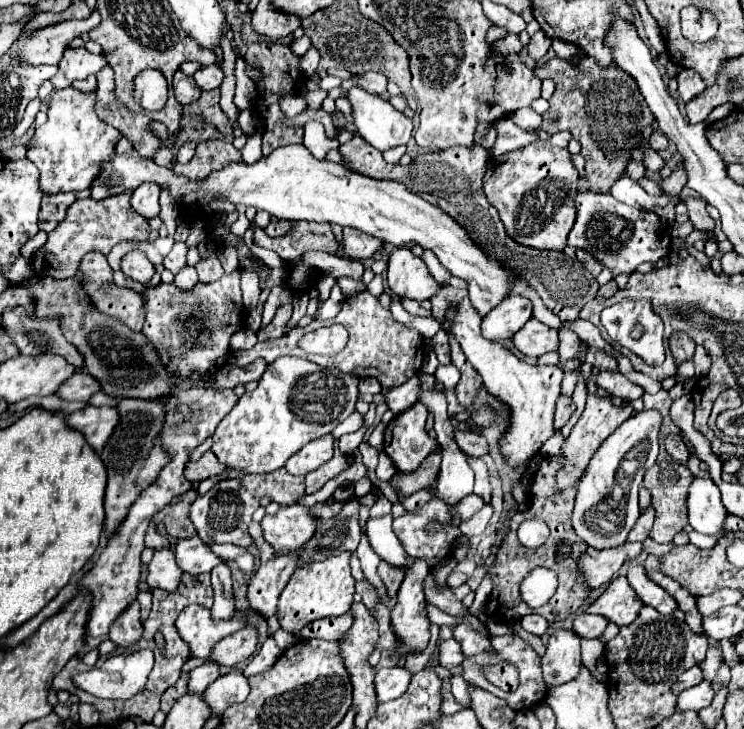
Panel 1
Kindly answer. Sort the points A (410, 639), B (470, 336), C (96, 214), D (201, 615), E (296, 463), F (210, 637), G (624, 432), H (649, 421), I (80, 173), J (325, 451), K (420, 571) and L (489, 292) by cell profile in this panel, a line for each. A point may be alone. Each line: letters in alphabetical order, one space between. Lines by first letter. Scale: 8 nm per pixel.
A K
B
C
D F
E J
G H
I
L

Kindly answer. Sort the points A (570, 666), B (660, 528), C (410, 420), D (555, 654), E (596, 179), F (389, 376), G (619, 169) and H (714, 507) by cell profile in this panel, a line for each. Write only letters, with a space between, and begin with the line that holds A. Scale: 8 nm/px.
A D
B
C
E G
F
H

